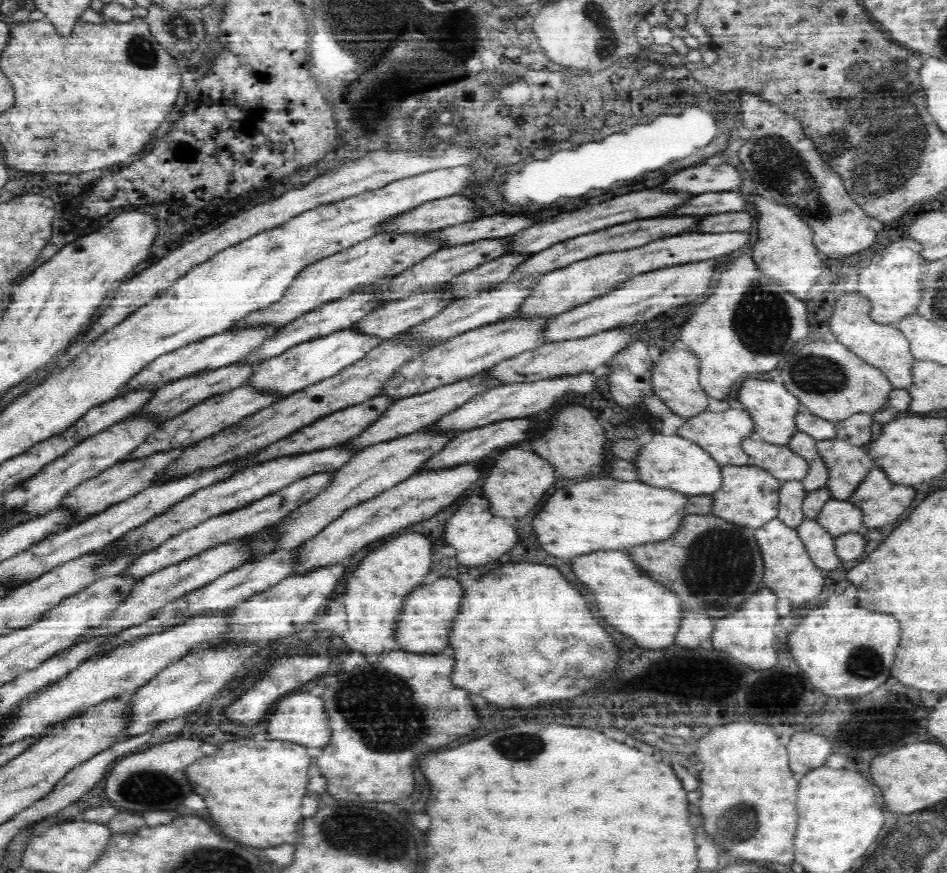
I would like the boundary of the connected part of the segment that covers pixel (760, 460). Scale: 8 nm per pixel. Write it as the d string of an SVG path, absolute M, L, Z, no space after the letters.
M756 436L748 437L740 446L751 458L751 464L772 474L779 481L800 481L808 474L808 462L788 446L776 446Z

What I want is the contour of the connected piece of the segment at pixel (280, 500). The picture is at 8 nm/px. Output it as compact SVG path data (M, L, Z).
M316 473L309 477L301 478L300 480L292 482L288 486L261 498L260 500L251 502L245 507L213 516L204 522L198 523L198 526L187 528L178 534L172 535L166 539L161 545L156 548L144 552L140 557L136 558L128 570L124 570L122 575L130 575L134 577L144 578L157 570L162 570L167 566L178 564L186 558L190 558L195 554L200 554L204 550L214 548L217 544L224 544L236 539L245 539L252 536L254 533L259 533L265 527L269 528L271 525L277 524L282 518L286 518L292 510L296 510L298 506L302 506L304 502L312 500L314 496L318 496L324 488L330 486L332 475L330 473Z

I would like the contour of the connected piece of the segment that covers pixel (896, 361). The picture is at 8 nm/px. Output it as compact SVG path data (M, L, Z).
M846 294L836 302L834 314L830 318L830 332L834 332L834 339L844 343L866 363L880 369L894 388L908 388L912 386L912 368L915 359L908 339L894 325L882 325L874 322L870 317L869 300L862 295Z

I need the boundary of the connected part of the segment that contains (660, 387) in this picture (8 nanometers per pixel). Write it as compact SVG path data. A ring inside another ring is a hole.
M672 348L670 352L664 352L660 356L660 366L654 368L654 374L651 374L652 377L652 386L656 396L660 397L660 400L666 404L669 408L671 414L676 414L678 417L690 418L690 416L696 416L700 412L704 412L708 408L708 395L704 392L704 389L701 387L698 376L700 376L700 360L693 352L684 352L684 349Z

